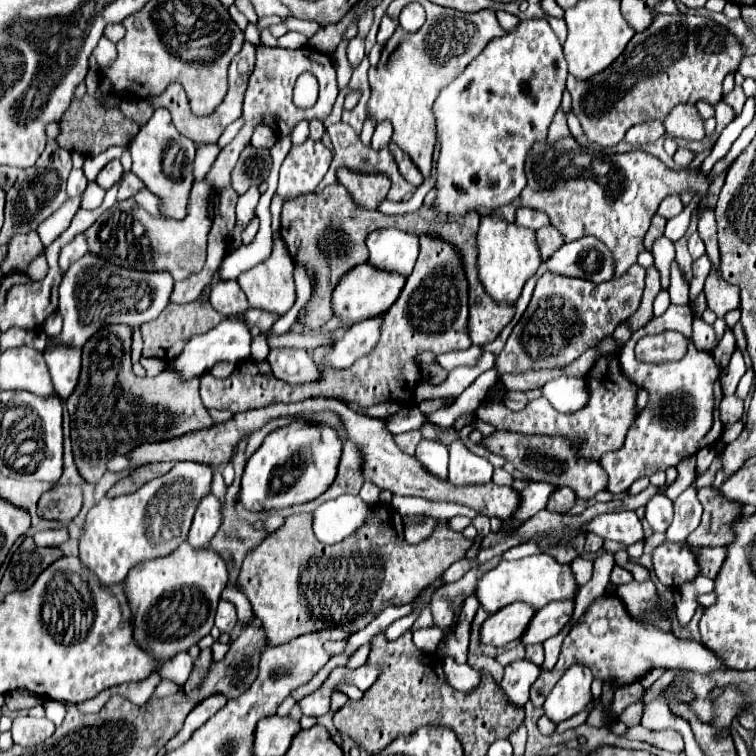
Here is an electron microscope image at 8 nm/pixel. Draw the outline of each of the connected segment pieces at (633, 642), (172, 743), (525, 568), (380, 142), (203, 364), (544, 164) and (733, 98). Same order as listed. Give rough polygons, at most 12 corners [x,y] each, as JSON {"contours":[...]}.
{"contours":[[[616,595],[572,625],[554,671],[530,701],[544,705],[564,671],[630,685],[654,667],[726,671],[702,643],[634,623]],[[212,695],[186,717],[184,727],[168,741],[178,749],[224,705],[226,697]],[[550,555],[500,561],[474,595],[488,615],[574,597],[570,565]],[[388,121],[376,125],[372,149],[378,151],[390,143],[392,125]],[[242,315],[194,335],[172,359],[182,381],[202,377],[218,361],[250,357],[252,335]],[[534,143],[522,205],[566,241],[592,235],[624,275],[664,197],[700,171],[644,151]],[[734,87],[724,101],[734,109],[734,115],[742,113],[746,95],[742,87]]]}

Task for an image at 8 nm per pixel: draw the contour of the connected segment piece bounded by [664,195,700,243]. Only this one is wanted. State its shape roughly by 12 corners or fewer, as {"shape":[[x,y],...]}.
{"shape":[[700,195],[692,197],[678,217],[666,223],[664,235],[672,243],[684,237]]}

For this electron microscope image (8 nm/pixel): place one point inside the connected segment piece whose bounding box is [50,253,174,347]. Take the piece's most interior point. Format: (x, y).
(93, 292)

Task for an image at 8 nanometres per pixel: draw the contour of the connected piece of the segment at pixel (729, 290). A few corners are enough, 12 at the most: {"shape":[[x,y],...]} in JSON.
{"shape":[[718,273],[708,275],[704,293],[718,317],[740,307],[740,289]]}

